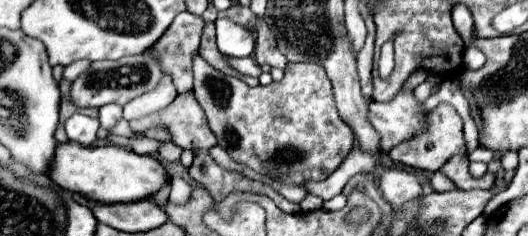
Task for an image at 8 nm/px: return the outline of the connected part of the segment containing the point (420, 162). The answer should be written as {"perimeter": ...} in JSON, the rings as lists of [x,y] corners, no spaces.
{"perimeter":[[[438,105],[434,111],[430,111],[430,121],[428,121],[428,131],[420,135],[416,141],[406,141],[404,145],[394,147],[388,157],[394,163],[402,163],[406,167],[414,169],[424,169],[424,171],[438,171],[452,155],[464,153],[464,135],[462,135],[462,119],[456,113],[452,105]]]}

